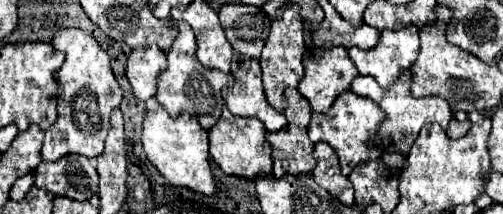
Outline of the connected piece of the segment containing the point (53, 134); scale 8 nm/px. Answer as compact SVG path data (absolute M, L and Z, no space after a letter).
M74 28L56 32L52 46L66 52L66 62L56 74L56 80L60 84L58 120L52 124L52 128L46 130L42 160L56 162L60 160L60 156L70 152L98 158L100 152L104 152L104 140L110 130L110 114L122 102L122 88L112 74L110 56L98 46L92 36Z

